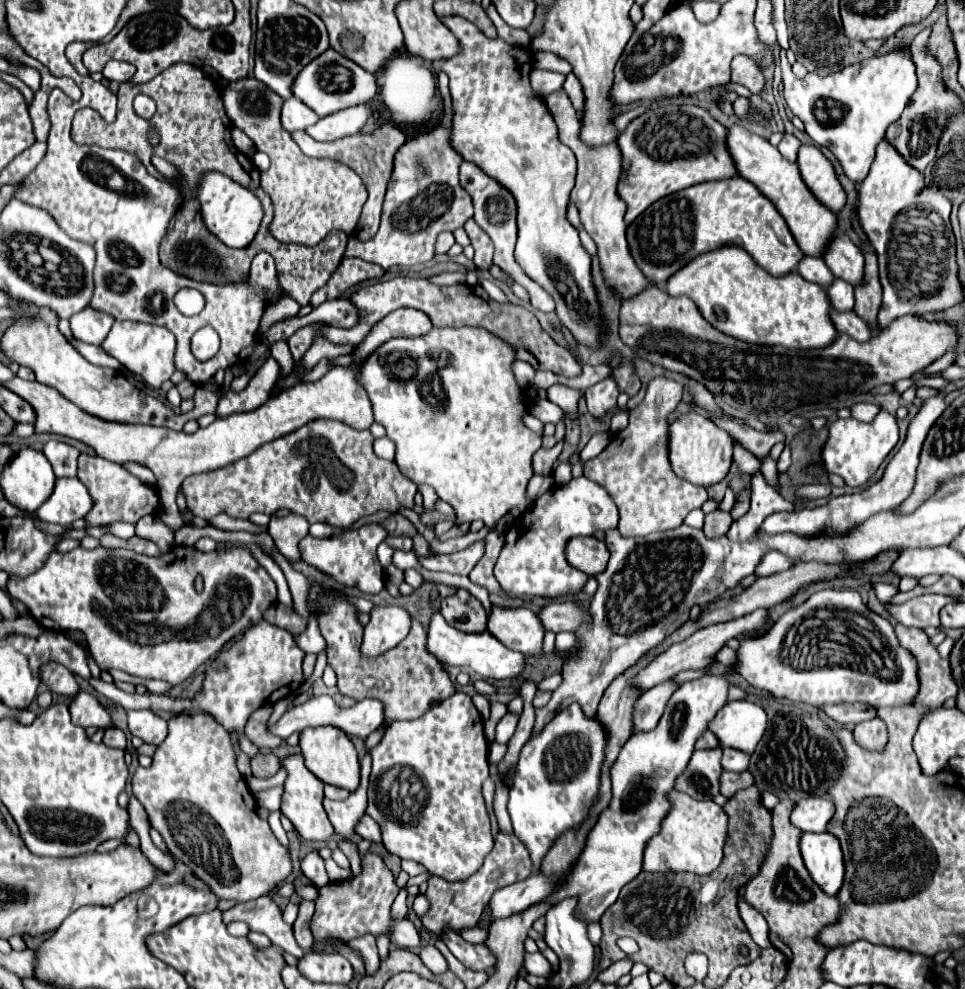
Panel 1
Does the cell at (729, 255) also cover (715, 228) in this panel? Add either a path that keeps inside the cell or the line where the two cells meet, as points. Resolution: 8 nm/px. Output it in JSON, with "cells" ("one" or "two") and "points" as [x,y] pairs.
{"cells":"two","points":[[688,262],[692,262],[700,254],[717,250],[725,245],[734,245],[744,248],[766,271]]}

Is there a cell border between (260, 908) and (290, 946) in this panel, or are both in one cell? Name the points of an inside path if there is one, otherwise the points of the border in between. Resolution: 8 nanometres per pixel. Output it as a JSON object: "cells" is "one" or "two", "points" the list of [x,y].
{"cells":"one","points":[[271,931]]}

